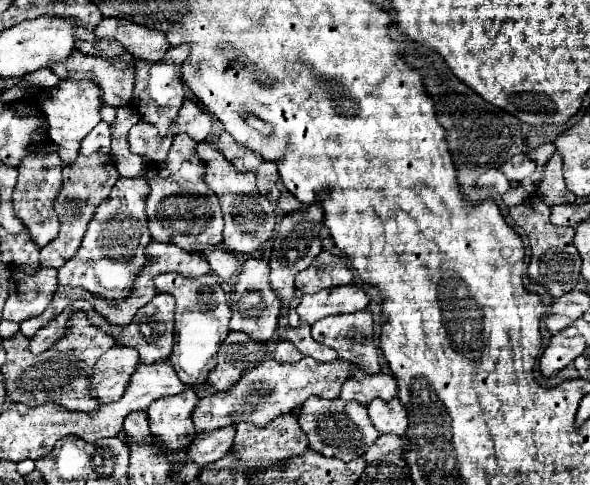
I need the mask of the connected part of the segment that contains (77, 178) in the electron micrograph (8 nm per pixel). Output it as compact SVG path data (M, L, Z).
M102 161L98 165L74 163L70 167L64 167L62 173L64 173L64 185L58 195L58 203L54 203L62 227L60 227L58 237L40 251L40 265L54 267L54 269L60 269L68 259L72 259L76 255L96 207L110 195L110 189L114 187L114 183L120 177L116 167L110 161Z

